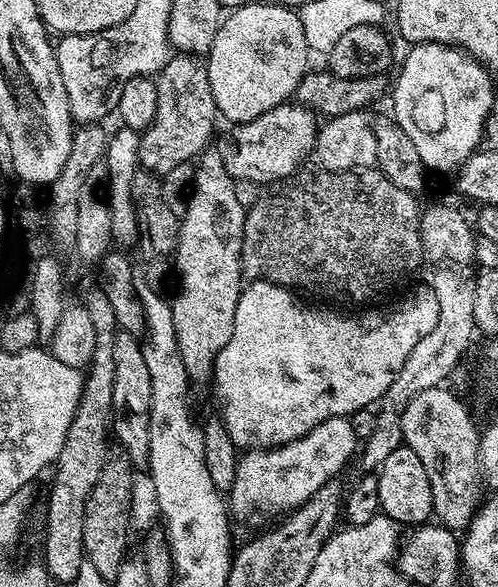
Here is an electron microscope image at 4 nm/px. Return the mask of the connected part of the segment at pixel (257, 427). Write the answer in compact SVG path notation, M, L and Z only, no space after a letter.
M263 281L249 282L240 292L238 309L234 313L234 333L230 341L226 341L226 345L218 353L216 363L212 367L211 381L211 386L216 387L216 399L220 402L221 413L219 414L222 416L224 428L232 434L232 440L237 449L280 447L283 443L289 443L310 433L310 429L322 425L322 421L351 417L356 411L363 411L379 404L380 398L398 377L399 370L402 369L402 365L406 364L406 359L415 345L431 333L439 319L438 297L432 289L414 292L409 299L402 300L397 307L392 307L389 311L368 311L365 315L335 315L332 311L315 311L312 307L303 307L295 298L299 299L289 288Z

